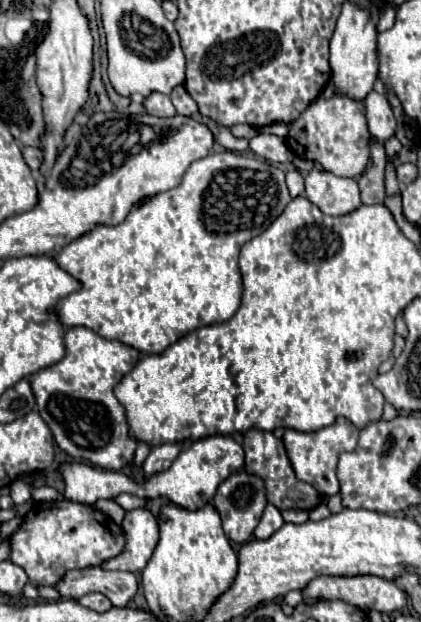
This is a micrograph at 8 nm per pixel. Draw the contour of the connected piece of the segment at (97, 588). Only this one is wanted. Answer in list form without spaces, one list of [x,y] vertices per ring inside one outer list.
[[[84,568],[84,570],[68,570],[62,580],[54,584],[62,598],[74,598],[88,592],[100,592],[110,598],[114,606],[126,606],[128,600],[136,594],[138,582],[134,572],[108,572],[102,568]]]

